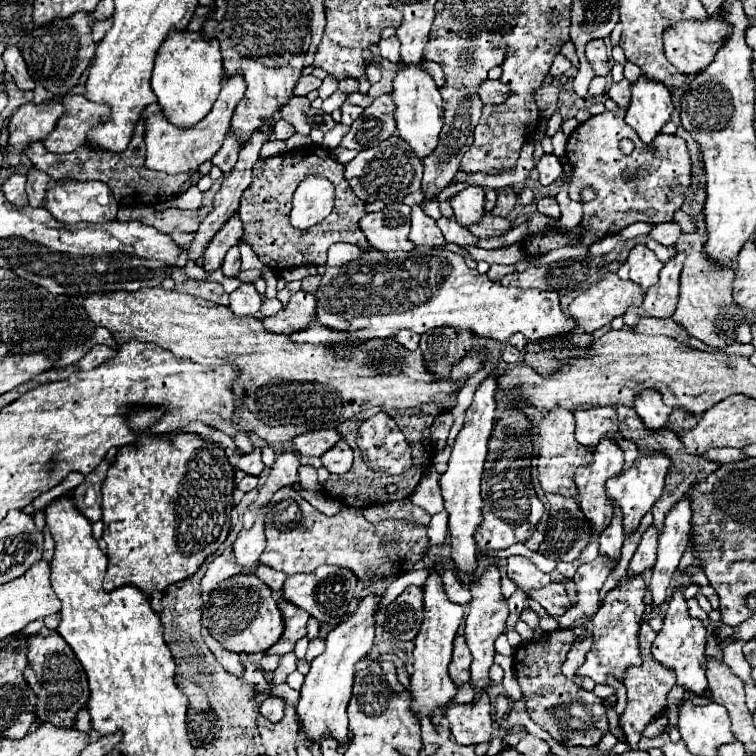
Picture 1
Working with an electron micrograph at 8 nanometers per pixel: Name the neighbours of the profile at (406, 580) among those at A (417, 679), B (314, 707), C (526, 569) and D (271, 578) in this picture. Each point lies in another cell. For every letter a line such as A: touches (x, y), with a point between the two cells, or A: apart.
A: touches (426, 578)
B: touches (378, 604)
C: apart
D: apart

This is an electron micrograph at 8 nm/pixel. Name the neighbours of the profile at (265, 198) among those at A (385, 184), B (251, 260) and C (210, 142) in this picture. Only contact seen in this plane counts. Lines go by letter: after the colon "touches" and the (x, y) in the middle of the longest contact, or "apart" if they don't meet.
A: touches (350, 187)
B: touches (254, 253)
C: apart

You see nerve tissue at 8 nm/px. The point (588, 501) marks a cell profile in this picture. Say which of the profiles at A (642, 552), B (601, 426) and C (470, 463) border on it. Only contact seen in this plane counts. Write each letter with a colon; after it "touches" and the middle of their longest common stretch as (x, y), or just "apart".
A: apart
B: touches (602, 438)
C: apart

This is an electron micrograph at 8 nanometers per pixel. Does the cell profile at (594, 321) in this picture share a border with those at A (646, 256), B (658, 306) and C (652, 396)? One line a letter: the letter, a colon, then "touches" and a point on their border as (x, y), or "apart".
A: touches (637, 284)
B: touches (635, 305)
C: apart

